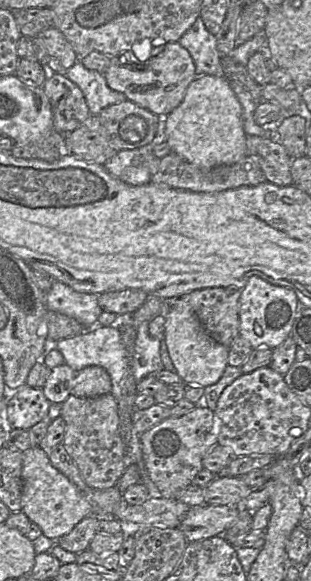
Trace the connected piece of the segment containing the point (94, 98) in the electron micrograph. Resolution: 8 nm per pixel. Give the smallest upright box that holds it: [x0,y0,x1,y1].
[66,60,126,115]

